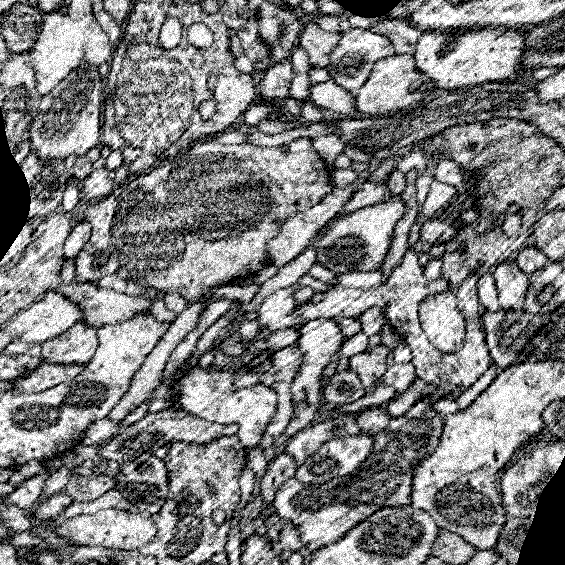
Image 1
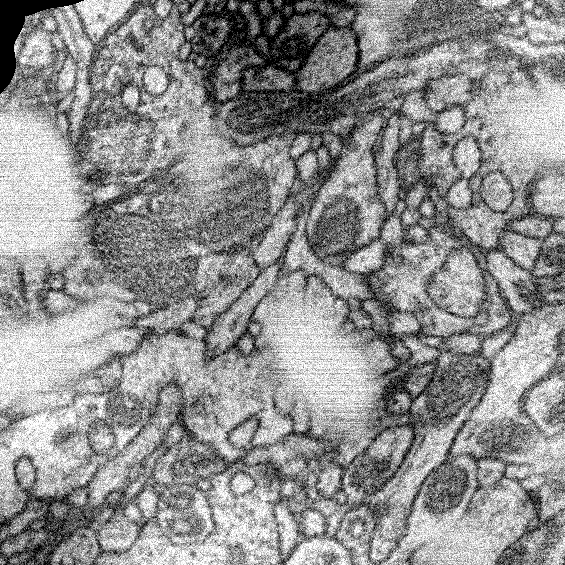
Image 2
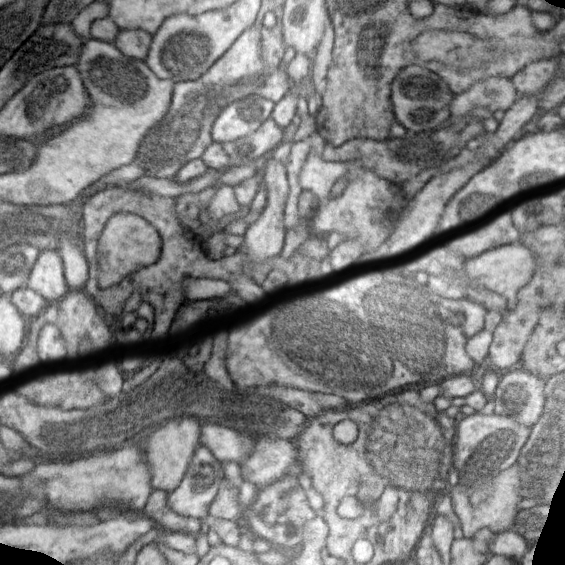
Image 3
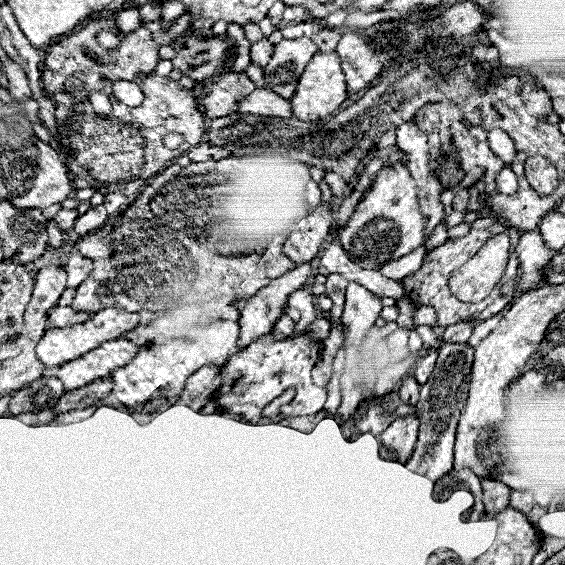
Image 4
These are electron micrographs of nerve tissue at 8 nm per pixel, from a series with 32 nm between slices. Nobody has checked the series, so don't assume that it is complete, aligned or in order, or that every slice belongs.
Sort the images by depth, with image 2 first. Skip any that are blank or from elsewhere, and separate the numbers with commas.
2, 4, 3, 1

